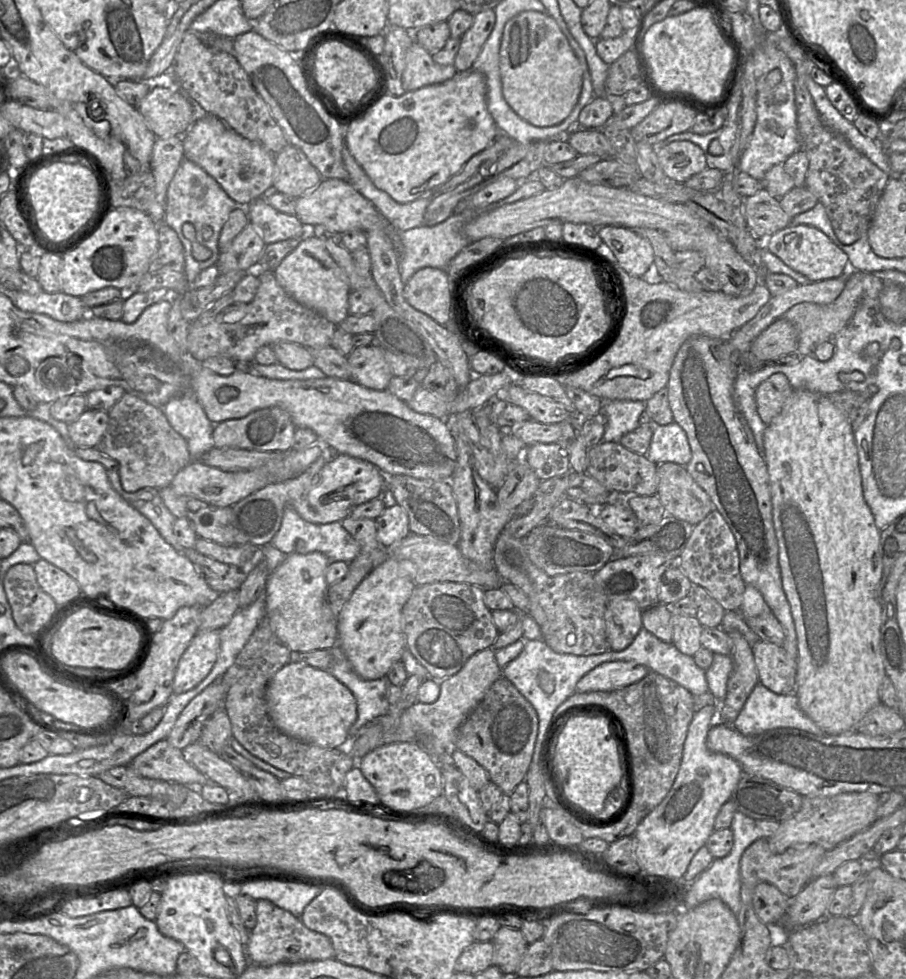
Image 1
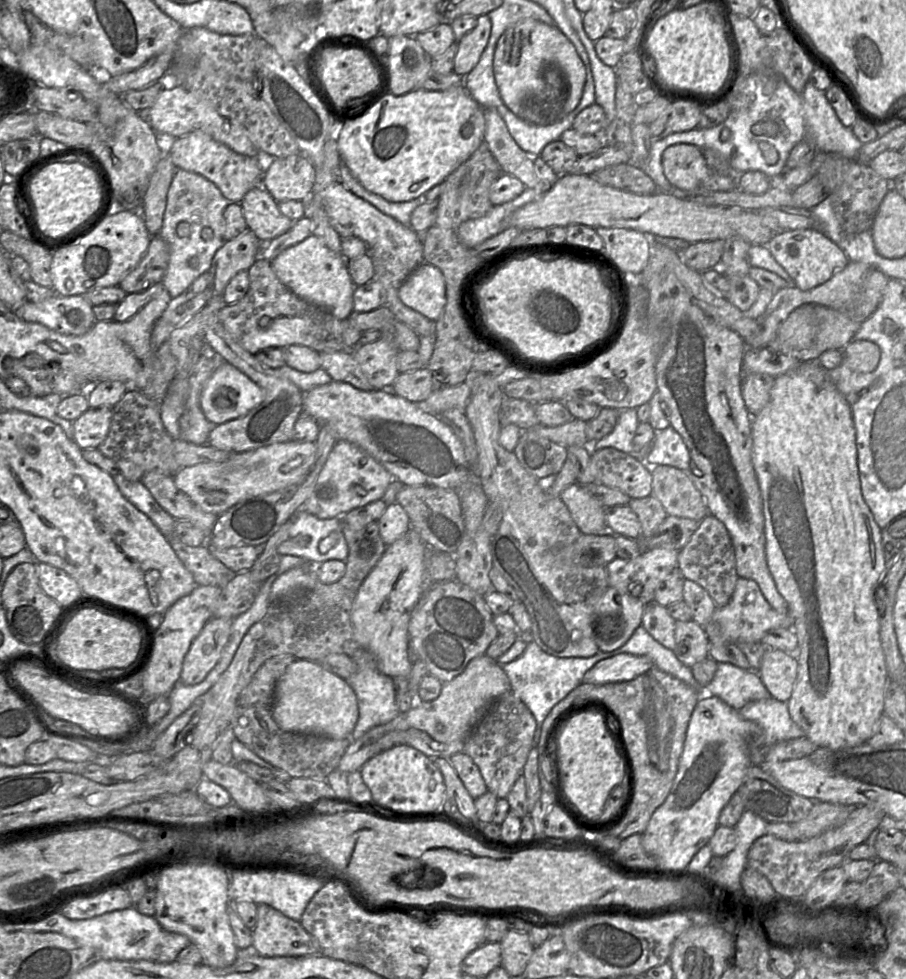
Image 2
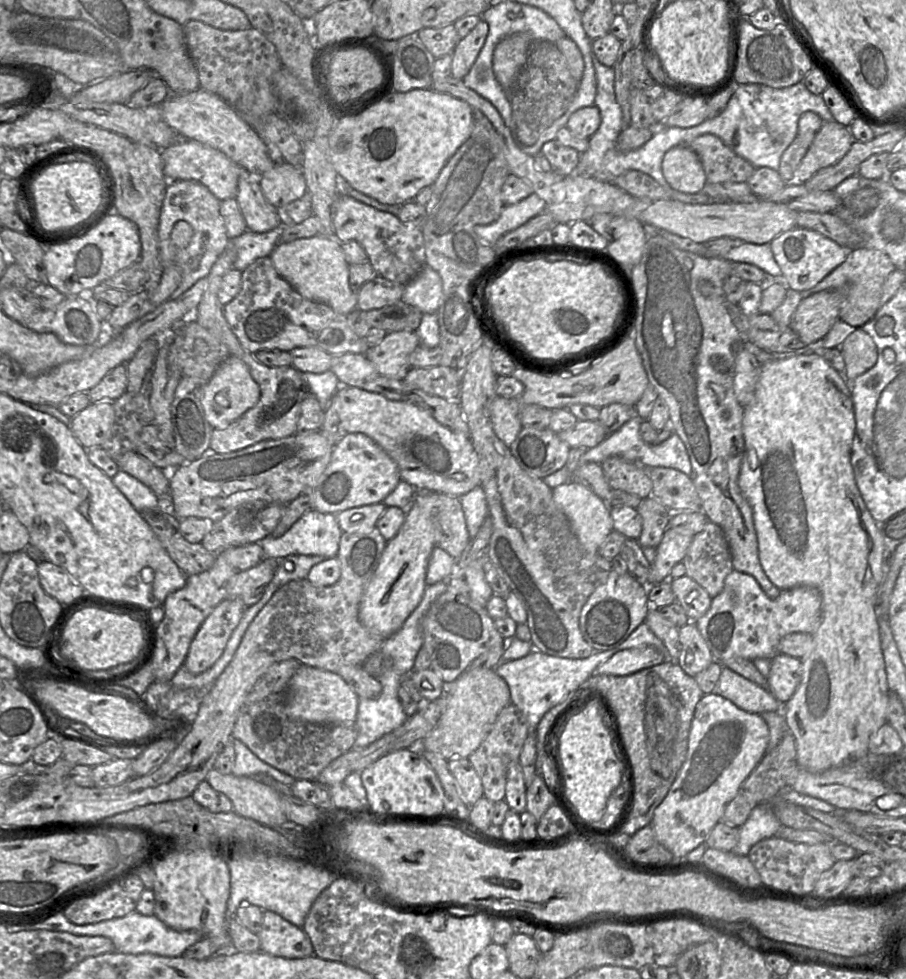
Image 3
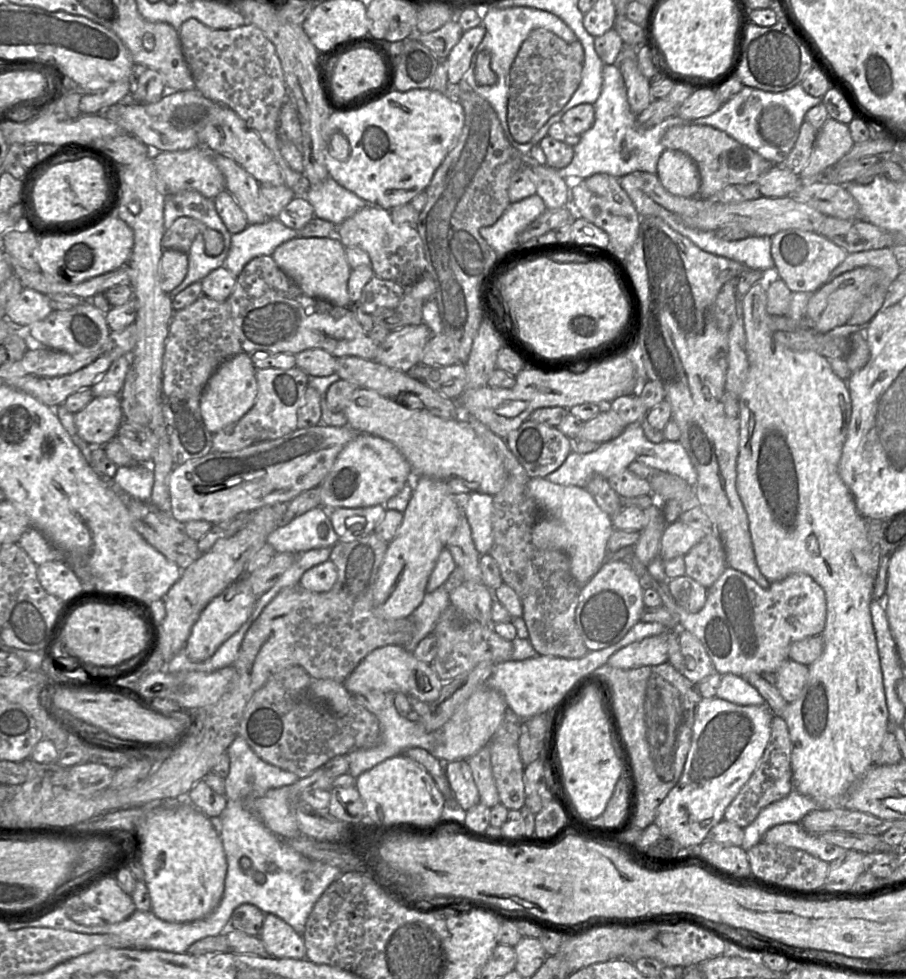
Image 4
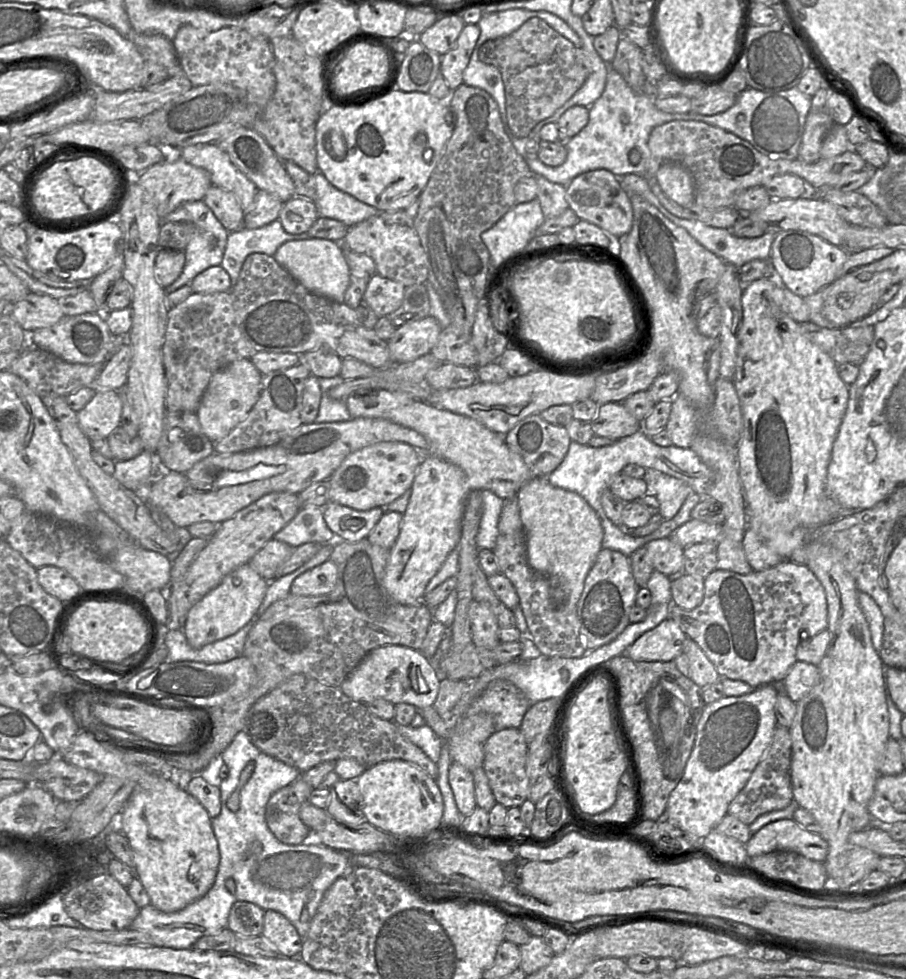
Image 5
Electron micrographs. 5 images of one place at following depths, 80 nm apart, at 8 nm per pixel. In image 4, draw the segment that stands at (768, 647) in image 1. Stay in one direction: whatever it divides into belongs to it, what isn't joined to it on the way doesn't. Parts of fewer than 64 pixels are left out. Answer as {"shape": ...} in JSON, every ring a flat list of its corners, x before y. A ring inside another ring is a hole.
{"shape":[[787,659,775,672,775,687,782,697,791,703,803,690,809,675,808,666]]}

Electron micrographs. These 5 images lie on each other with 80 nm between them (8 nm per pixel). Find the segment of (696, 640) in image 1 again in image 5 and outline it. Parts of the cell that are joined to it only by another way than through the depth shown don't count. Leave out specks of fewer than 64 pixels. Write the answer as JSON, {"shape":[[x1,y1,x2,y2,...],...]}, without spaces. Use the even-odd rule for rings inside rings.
{"shape":[[687,638,684,651,689,661,690,679,699,687,704,688,721,680,713,663,707,658,696,642]]}

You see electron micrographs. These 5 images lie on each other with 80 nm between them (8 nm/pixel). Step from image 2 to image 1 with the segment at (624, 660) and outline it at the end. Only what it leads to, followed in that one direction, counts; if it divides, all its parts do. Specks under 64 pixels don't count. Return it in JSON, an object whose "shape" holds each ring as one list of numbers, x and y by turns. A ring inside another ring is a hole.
{"shape":[[634,661,605,662,588,672,577,683,575,692,611,692,642,680,650,670]]}

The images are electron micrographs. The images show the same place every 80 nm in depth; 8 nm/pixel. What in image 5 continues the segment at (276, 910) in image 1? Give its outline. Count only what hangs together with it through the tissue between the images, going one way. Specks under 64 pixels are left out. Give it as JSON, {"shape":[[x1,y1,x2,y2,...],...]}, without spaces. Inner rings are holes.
{"shape":[[266,910,262,936,278,951,280,957,298,958,303,939,294,925,281,913]]}

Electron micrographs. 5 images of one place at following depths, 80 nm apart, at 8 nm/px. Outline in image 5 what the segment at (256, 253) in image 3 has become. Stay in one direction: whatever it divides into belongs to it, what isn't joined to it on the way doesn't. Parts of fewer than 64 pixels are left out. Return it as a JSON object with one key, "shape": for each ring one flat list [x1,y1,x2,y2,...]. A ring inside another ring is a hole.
{"shape":[[279,218,257,229,241,228,229,233,221,267,230,275,234,286,244,261,250,254,262,253,274,256,277,249,286,242,311,238,313,237,307,232,287,233]]}

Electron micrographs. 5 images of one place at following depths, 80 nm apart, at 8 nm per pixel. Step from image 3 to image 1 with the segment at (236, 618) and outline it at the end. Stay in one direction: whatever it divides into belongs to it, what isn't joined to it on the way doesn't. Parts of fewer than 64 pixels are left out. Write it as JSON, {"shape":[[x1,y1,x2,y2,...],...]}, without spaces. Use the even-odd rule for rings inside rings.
{"shape":[[220,630,198,631,179,660,173,694,196,687,215,665,220,647]]}

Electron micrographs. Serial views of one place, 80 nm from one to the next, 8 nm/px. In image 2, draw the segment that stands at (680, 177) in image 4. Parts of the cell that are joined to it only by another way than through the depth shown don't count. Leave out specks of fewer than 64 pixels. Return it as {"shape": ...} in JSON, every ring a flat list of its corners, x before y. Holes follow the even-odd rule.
{"shape":[[688,143,667,147,662,154,662,166,669,183,681,190,701,186,710,175,702,149]]}

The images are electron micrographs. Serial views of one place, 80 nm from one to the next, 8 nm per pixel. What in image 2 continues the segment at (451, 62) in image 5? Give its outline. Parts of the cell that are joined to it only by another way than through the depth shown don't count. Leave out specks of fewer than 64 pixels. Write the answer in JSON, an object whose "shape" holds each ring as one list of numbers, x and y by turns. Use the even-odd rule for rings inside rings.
{"shape":[[488,15,477,17,476,27,459,42,454,59,453,71,465,78,478,63,491,33,491,20]]}

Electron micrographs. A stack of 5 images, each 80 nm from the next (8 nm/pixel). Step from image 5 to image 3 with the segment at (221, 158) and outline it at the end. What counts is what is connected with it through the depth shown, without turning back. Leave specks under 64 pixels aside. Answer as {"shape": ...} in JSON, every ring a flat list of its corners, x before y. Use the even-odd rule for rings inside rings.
{"shape":[[241,168,235,199,248,230,265,233,282,225,277,208,266,199,262,192,259,178,245,168]]}

